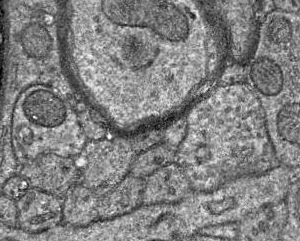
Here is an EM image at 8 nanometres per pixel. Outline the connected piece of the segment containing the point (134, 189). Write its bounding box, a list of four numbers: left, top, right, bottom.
[98,173,145,219]

